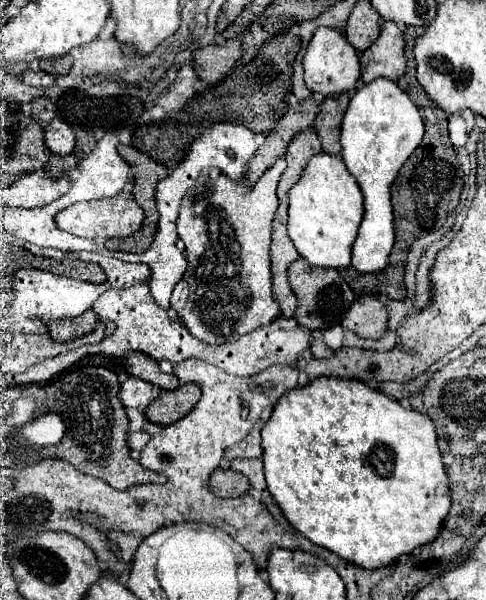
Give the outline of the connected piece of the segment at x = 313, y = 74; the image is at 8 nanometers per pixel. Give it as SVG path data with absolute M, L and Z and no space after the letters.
M320 27L304 55L304 75L306 75L304 81L312 93L320 93L324 97L348 93L356 89L356 83L360 79L358 55L340 31L328 31L328 27Z

